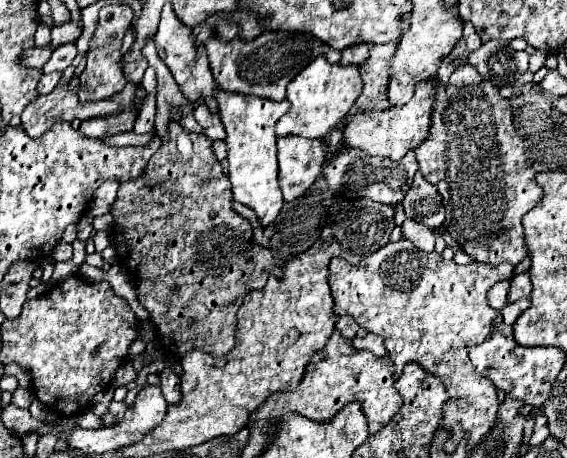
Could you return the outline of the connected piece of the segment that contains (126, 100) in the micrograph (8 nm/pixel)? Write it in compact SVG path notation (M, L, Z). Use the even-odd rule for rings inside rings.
M61 82L51 94L47 96L39 96L37 100L33 100L21 114L21 122L23 122L23 128L27 130L29 136L33 138L39 138L47 128L51 128L51 124L55 124L55 120L89 120L89 118L97 118L97 116L103 116L103 114L115 114L115 112L121 112L125 108L131 108L131 106L141 106L141 102L135 98L135 84L127 84L123 88L123 92L119 92L119 96L115 96L115 100L97 100L97 102L85 102L81 104L77 94L69 90L69 82Z

